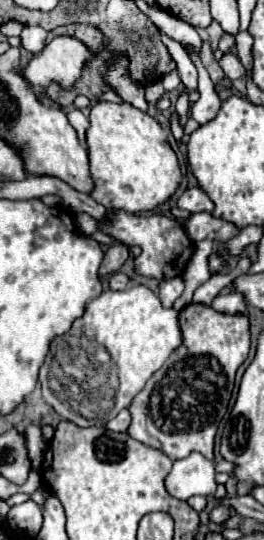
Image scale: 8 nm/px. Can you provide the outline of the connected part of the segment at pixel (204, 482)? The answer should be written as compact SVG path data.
M191 452L187 458L173 462L165 478L165 488L179 500L187 500L189 496L213 496L217 488L215 466L201 452Z

